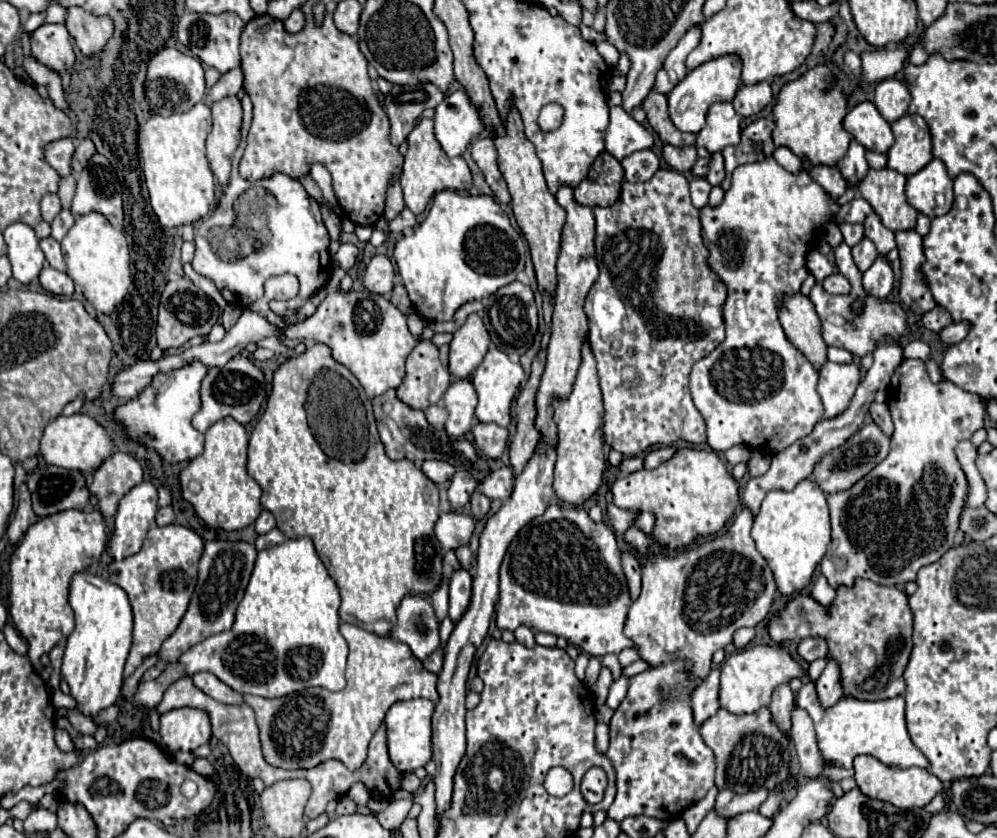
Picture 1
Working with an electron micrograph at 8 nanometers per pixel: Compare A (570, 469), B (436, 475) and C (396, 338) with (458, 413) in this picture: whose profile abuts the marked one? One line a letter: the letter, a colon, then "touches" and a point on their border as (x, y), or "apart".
A: apart
B: apart
C: apart

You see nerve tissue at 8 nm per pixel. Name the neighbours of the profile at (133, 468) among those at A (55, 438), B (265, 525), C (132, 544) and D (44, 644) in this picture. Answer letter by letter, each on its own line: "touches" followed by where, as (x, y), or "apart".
A: touches (104, 461)
B: apart
C: touches (122, 497)
D: touches (101, 515)

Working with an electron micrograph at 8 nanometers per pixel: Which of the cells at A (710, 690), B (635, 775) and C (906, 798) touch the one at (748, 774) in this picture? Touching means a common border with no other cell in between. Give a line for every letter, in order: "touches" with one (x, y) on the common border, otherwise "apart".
A: touches (709, 716)
B: touches (712, 752)
C: apart

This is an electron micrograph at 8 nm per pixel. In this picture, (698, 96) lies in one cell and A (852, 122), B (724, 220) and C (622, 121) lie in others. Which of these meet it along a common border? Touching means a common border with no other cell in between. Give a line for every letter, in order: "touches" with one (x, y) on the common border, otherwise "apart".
A: apart
B: apart
C: apart

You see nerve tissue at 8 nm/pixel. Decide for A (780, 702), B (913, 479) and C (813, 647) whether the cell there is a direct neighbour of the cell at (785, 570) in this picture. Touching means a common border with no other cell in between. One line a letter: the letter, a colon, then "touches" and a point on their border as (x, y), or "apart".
A: apart
B: touches (830, 530)
C: apart

